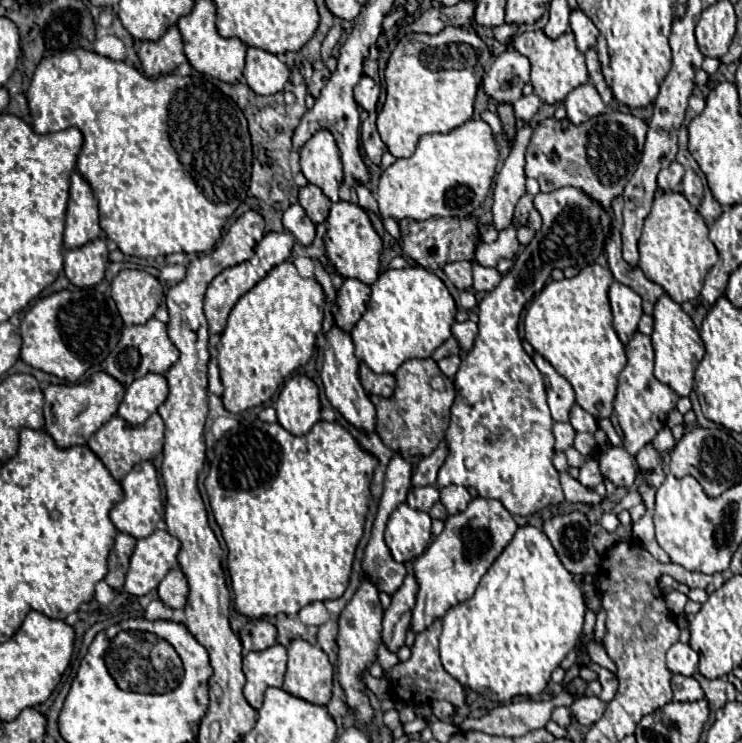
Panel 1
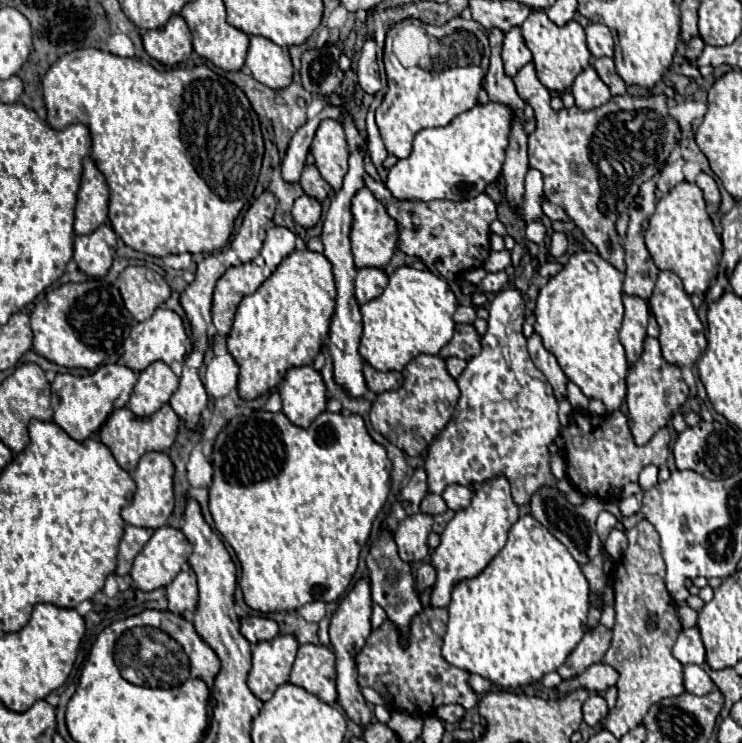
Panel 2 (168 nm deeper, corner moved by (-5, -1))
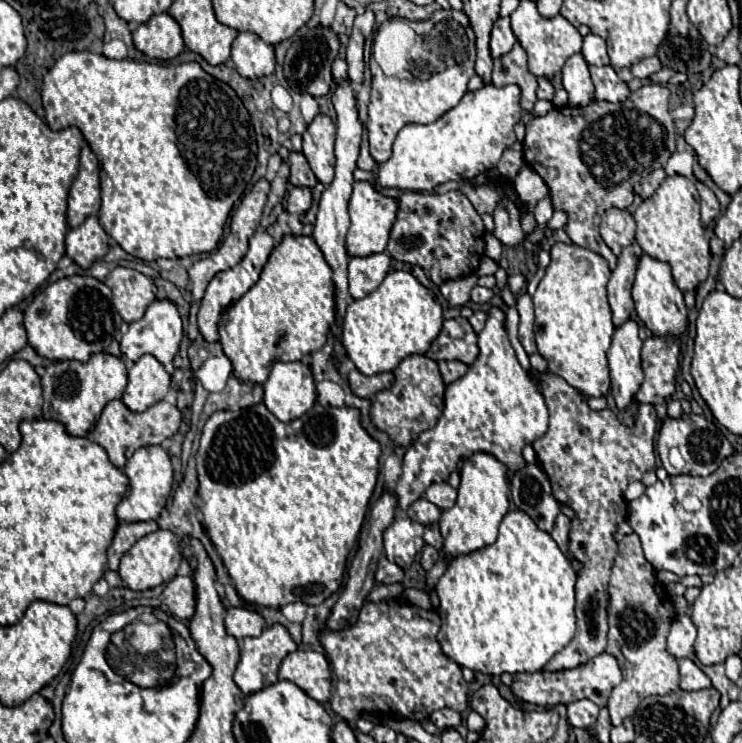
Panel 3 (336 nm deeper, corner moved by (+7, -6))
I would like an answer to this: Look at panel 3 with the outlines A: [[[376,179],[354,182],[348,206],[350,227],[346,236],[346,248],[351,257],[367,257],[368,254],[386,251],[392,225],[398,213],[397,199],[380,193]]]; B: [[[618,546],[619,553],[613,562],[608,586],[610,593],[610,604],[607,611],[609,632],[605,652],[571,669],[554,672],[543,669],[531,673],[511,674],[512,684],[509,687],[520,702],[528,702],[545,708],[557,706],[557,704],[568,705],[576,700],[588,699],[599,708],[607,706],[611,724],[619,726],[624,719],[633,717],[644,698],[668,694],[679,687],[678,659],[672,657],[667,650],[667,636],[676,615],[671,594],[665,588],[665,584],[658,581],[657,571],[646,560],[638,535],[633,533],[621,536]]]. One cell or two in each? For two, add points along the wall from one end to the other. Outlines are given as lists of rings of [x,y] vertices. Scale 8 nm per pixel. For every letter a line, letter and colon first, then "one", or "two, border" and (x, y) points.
A: one
B: two, border (605, 652), (610, 653), (616, 659), (622, 674), (621, 680), (609, 693), (607, 705)

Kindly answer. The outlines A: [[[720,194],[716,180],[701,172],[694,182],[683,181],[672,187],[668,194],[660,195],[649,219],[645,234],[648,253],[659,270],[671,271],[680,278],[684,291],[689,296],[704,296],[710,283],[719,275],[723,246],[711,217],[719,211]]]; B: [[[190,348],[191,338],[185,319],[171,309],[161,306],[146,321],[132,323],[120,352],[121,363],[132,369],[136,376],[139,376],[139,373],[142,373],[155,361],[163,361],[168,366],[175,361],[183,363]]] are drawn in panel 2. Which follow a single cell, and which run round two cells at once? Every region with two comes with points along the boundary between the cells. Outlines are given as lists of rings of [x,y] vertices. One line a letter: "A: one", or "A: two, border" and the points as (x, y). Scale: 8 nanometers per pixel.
A: two, border (694, 182), (701, 191), (705, 210), (711, 216)
B: one

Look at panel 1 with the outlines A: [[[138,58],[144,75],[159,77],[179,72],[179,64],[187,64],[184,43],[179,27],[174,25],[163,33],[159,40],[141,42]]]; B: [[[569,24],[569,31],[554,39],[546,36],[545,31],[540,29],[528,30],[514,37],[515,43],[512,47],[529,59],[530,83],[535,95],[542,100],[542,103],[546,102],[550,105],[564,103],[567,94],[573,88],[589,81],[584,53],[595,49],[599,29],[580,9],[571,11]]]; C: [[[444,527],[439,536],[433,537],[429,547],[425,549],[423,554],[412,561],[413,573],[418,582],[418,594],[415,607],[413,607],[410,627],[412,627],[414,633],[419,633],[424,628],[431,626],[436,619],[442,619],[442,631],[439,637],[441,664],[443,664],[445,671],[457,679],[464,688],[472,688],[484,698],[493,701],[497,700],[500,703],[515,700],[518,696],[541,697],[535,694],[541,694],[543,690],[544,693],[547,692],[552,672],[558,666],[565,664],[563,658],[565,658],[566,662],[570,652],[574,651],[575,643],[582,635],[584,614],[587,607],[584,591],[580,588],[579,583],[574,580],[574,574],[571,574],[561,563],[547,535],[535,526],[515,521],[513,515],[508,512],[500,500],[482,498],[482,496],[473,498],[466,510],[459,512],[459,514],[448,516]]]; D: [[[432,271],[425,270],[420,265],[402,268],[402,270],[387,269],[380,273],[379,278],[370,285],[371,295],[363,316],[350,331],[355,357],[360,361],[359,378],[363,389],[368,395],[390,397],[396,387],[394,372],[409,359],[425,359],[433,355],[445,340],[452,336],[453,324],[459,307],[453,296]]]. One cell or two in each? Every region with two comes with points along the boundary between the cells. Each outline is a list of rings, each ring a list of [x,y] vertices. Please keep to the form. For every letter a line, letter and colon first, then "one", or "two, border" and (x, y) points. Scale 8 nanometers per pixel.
A: one
B: two, border (570, 28), (576, 47), (583, 53)
C: two, border (519, 523), (510, 540), (480, 578), (473, 593), (463, 601), (453, 605), (442, 618)
D: two, border (360, 361), (363, 361), (376, 373), (393, 374)

